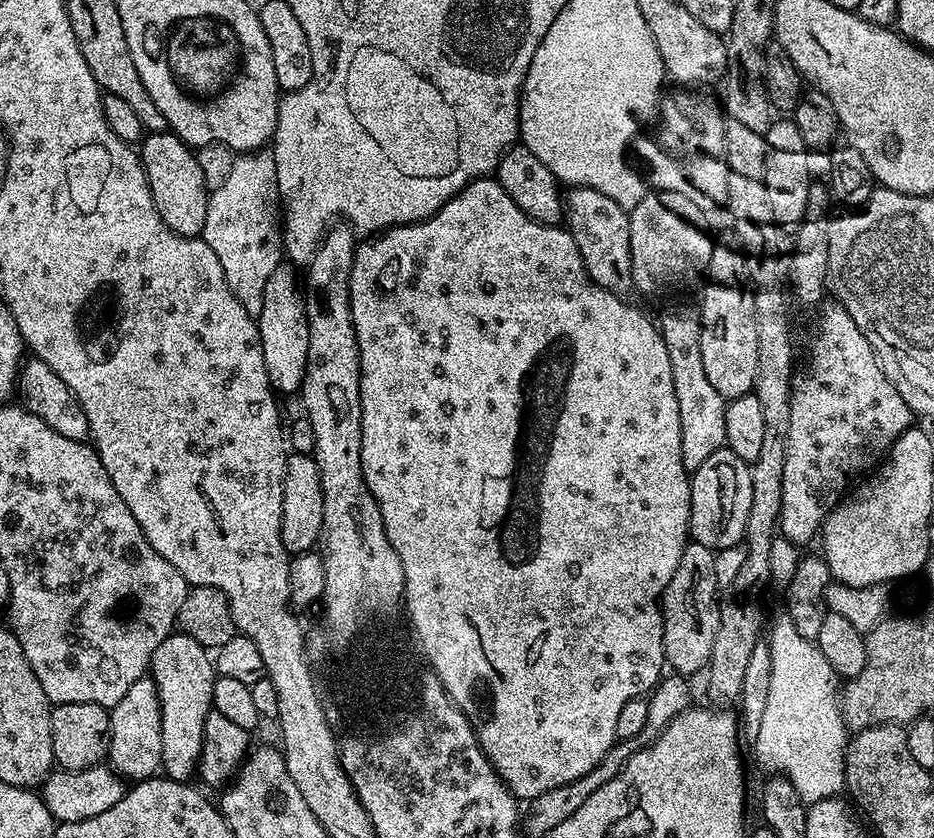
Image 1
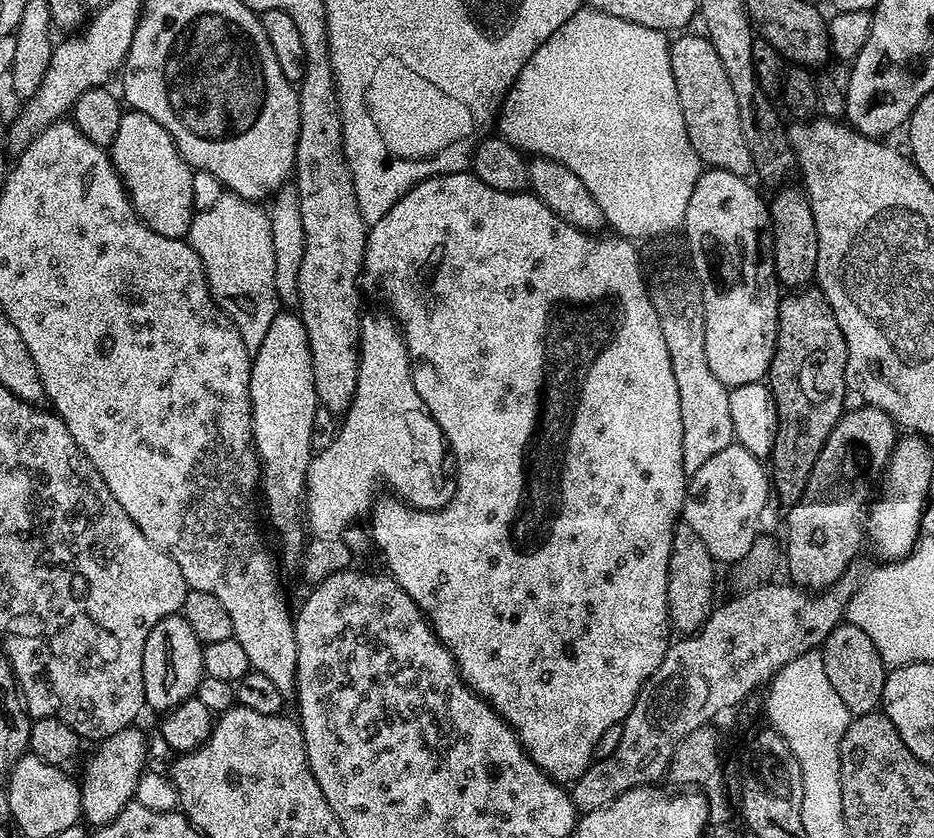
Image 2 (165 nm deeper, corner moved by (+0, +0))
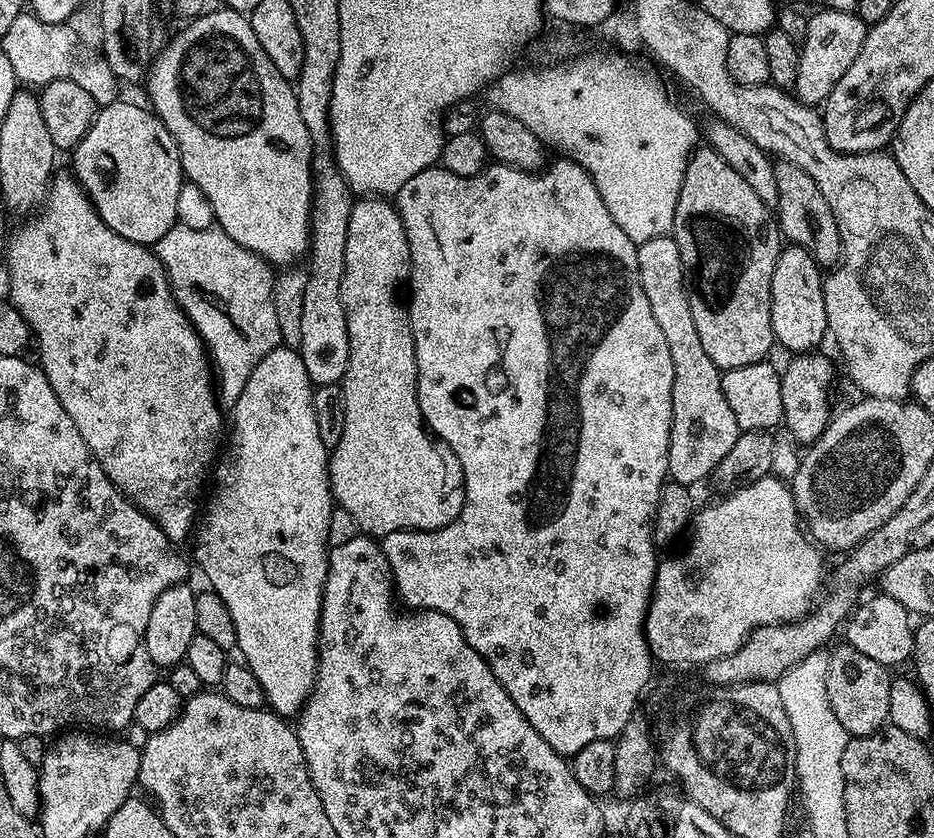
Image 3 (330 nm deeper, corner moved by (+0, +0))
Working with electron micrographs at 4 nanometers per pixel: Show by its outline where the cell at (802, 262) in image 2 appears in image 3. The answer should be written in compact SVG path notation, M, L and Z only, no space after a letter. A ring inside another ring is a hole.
M795 246L781 247L780 257L778 262L774 266L774 278L772 279L772 285L770 286L770 294L772 295L772 305L770 306L770 322L772 323L772 335L775 343L780 344L784 348L789 348L792 354L799 353L811 353L813 350L819 349L819 344L823 342L824 336L826 340L826 333L828 332L828 323L826 322L826 298L824 297L824 276L822 275L822 269L819 264L814 262L812 255L804 248L797 248Z

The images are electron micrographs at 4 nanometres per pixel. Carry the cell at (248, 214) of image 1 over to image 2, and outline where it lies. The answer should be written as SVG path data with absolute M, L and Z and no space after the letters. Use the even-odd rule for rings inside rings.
M226 194L218 198L214 206L199 209L193 215L186 239L198 258L202 258L208 289L214 302L232 319L234 326L242 334L244 345L250 350L262 346L262 338L266 338L266 330L270 330L270 322L274 322L278 311L274 286L274 238L270 238L270 218L267 211L255 200Z

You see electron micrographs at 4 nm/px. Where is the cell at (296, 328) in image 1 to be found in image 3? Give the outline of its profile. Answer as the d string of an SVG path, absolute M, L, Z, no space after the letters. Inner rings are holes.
M283 346L275 348L266 354L266 358L262 360L254 368L254 374L250 374L250 382L246 382L246 390L242 392L242 395L235 406L231 409L230 420L232 424L232 452L228 452L224 456L224 461L217 463L214 468L214 476L216 472L216 489L212 492L212 497L208 500L208 505L203 505L202 515L198 520L198 527L194 532L194 540L196 536L196 564L204 571L204 576L208 579L207 587L218 594L218 598L222 598L222 602L226 602L226 610L230 610L230 618L234 618L234 630L236 631L236 648L238 652L241 652L243 663L247 665L247 668L253 672L254 676L258 680L258 685L261 686L264 691L264 699L267 707L271 711L275 712L277 716L283 716L285 718L292 718L299 713L300 709L304 707L304 704L308 700L309 694L312 692L312 687L316 681L316 671L318 670L318 662L320 661L320 611L322 610L322 598L324 597L324 587L326 586L326 574L328 573L328 553L330 551L330 545L328 542L328 527L330 526L330 514L334 507L334 501L332 498L332 488L328 485L328 457L330 450L322 442L321 436L318 435L318 422L314 419L314 402L312 401L312 394L314 391L314 385L310 374L306 374L306 362L302 362L299 351L295 348L285 348Z

